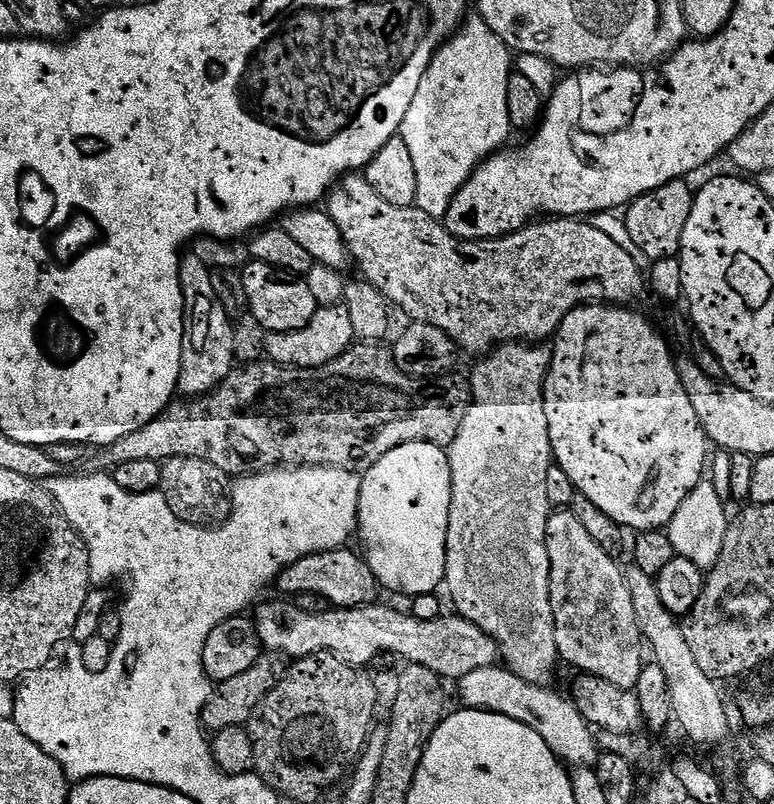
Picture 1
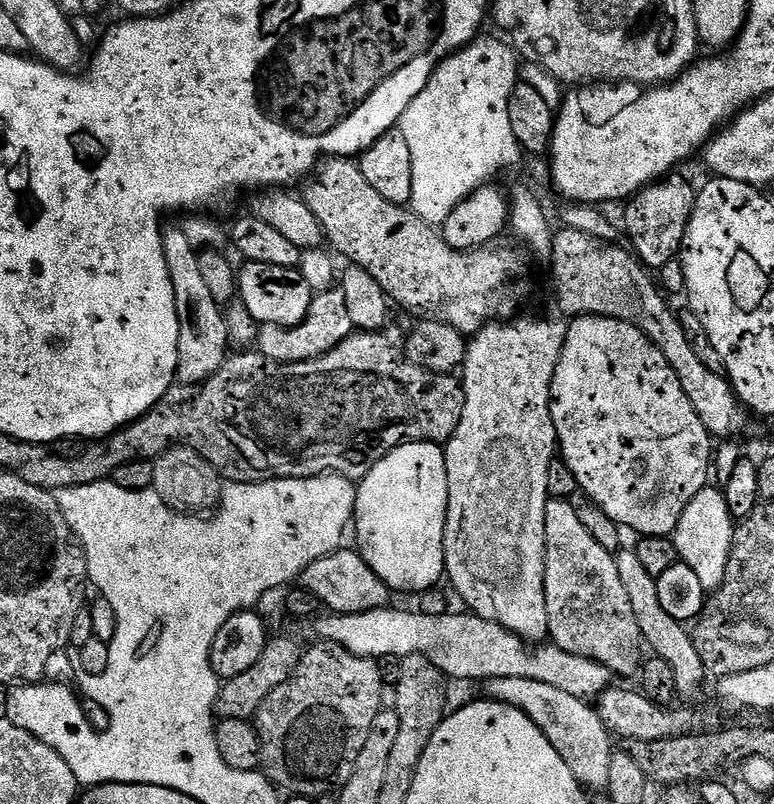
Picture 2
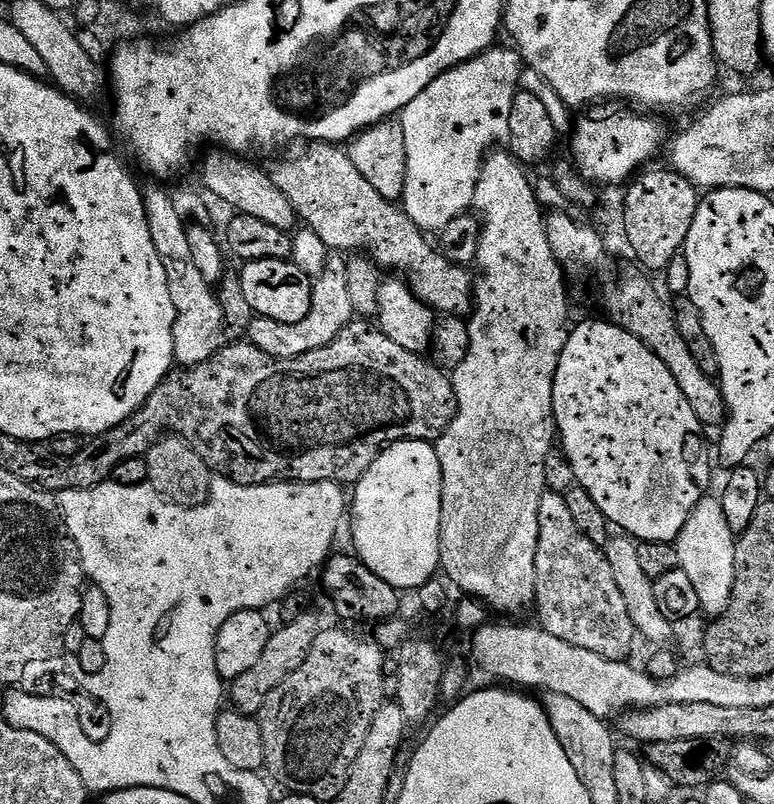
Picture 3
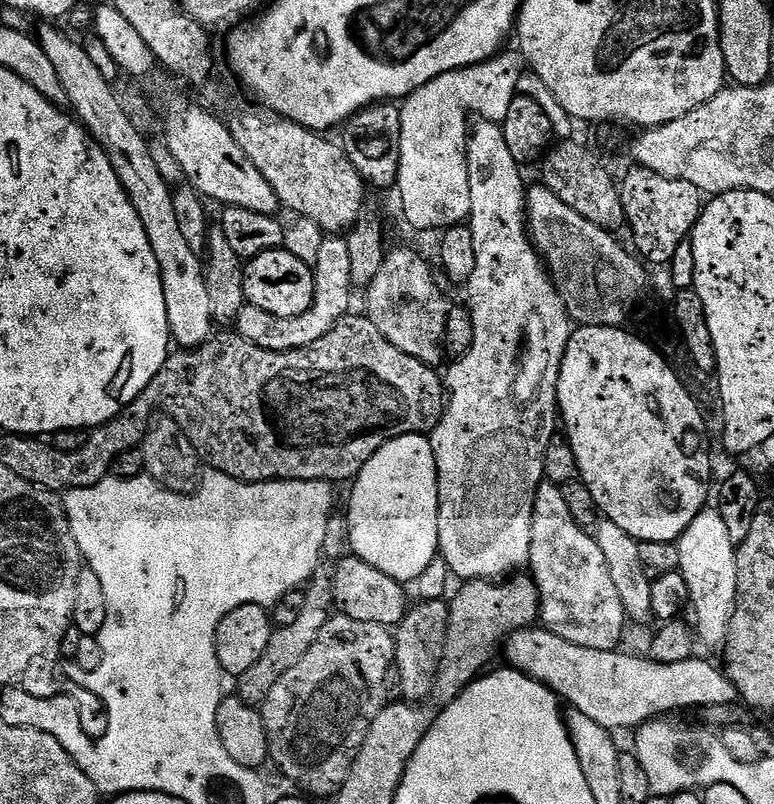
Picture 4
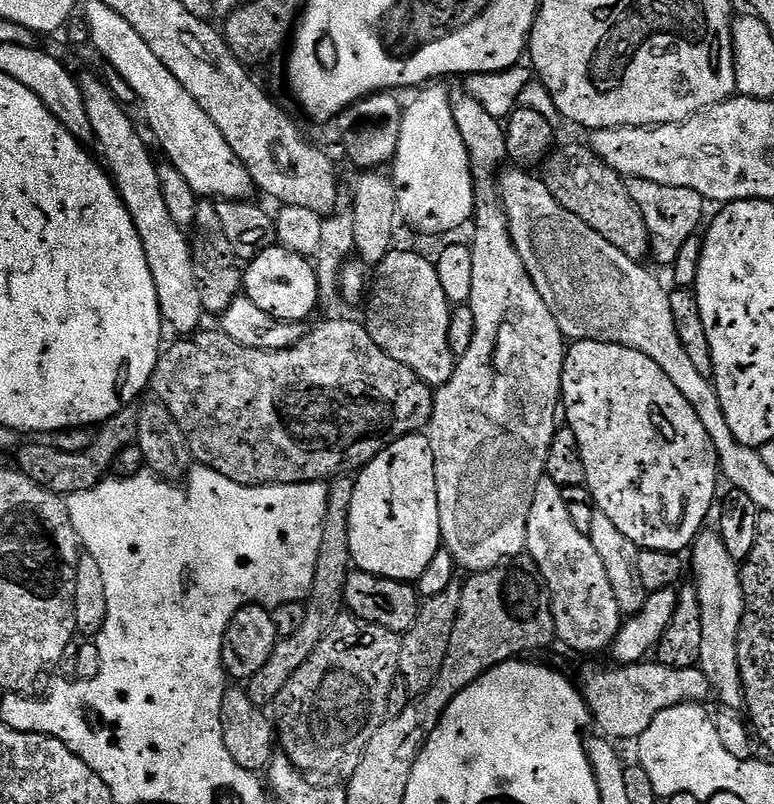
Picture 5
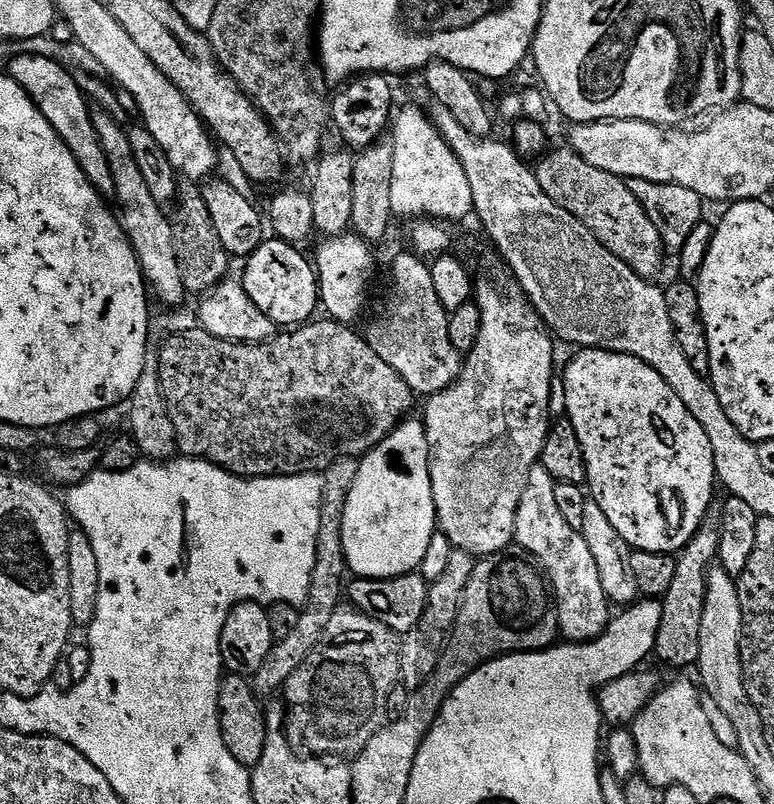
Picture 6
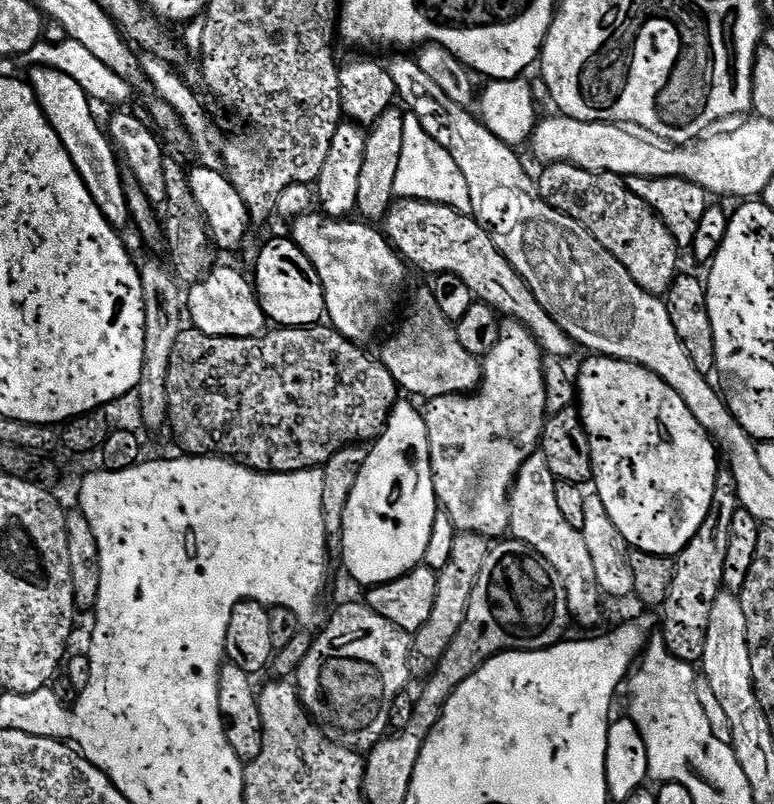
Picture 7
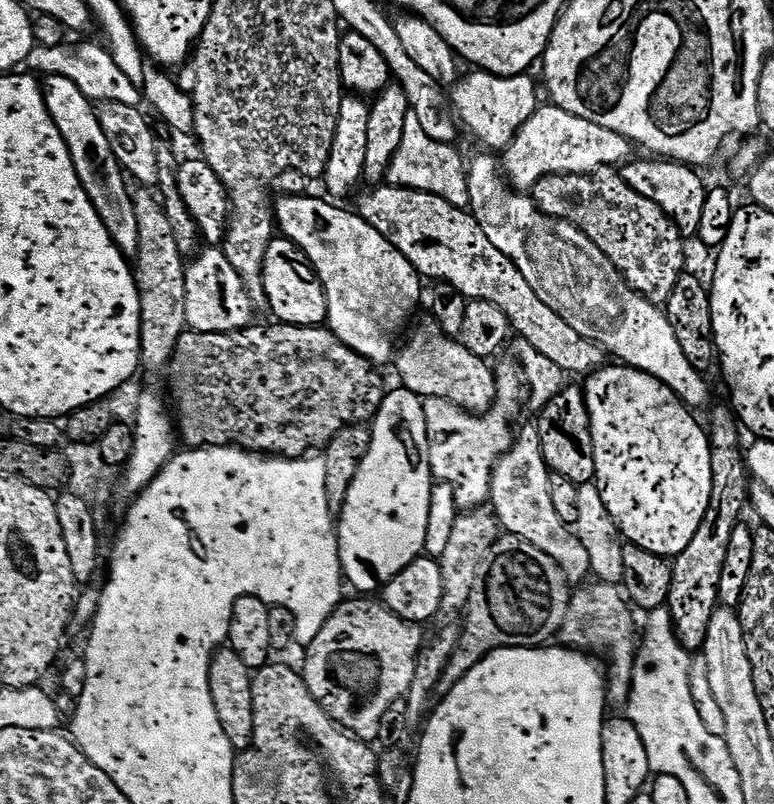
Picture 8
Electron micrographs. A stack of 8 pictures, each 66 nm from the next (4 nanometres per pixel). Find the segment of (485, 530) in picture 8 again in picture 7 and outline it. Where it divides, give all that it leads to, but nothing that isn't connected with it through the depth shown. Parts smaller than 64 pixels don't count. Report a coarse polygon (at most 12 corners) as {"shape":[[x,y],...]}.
{"shape":[[476,532],[454,538],[434,610],[412,636],[413,677],[431,676],[466,622],[488,557]]}

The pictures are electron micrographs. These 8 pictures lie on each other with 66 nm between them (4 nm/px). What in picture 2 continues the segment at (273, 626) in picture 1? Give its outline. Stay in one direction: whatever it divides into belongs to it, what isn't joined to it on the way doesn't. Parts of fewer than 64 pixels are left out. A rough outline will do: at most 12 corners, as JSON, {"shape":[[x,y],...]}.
{"shape":[[389,606],[324,614],[355,656],[425,656],[449,681],[534,678],[587,701],[614,673],[498,622]]}

